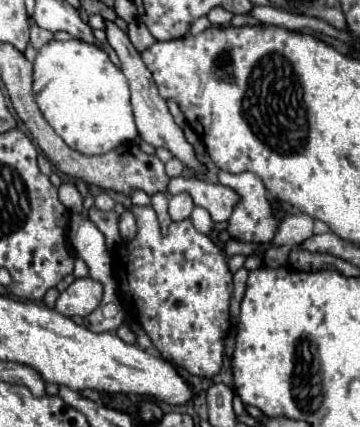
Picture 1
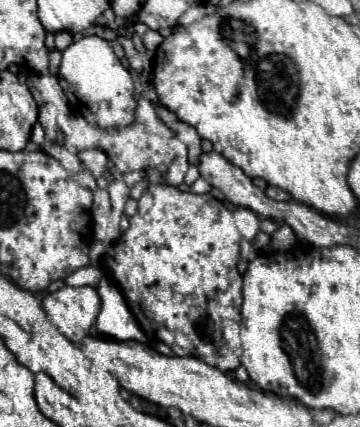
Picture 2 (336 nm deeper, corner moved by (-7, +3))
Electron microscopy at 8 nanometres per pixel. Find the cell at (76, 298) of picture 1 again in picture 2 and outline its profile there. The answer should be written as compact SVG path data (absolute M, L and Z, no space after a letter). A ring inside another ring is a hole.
M62 286L44 296L44 312L72 342L82 342L100 312L100 296L90 286Z

